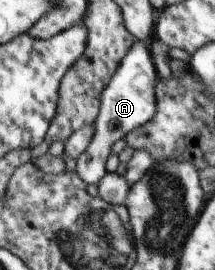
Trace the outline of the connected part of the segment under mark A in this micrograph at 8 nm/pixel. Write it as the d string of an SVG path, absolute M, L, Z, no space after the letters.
M135 39L134 45L112 75L110 82L100 95L100 108L94 125L94 137L88 148L76 159L76 173L82 182L97 185L107 175L106 161L111 155L113 143L124 140L134 129L148 123L156 112L156 83L160 79L152 63L150 46L144 41Z

